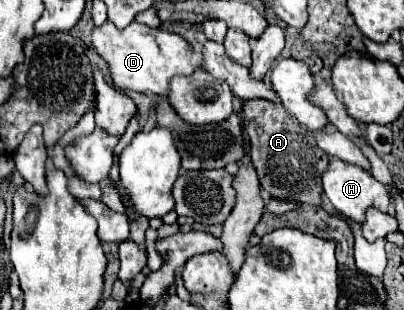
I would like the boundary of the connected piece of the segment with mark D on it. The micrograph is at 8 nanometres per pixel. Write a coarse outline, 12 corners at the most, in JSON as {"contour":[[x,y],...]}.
{"contour":[[131,22],[93,30],[121,90],[167,96],[203,64],[179,34]]}

